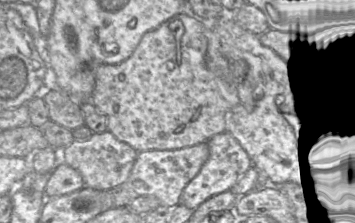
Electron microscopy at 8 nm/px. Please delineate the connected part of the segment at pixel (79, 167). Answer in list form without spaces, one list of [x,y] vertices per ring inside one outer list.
[[[111,132],[93,133],[85,140],[74,140],[60,151],[60,161],[76,169],[82,175],[84,187],[106,191],[126,182],[139,152],[118,140]]]

